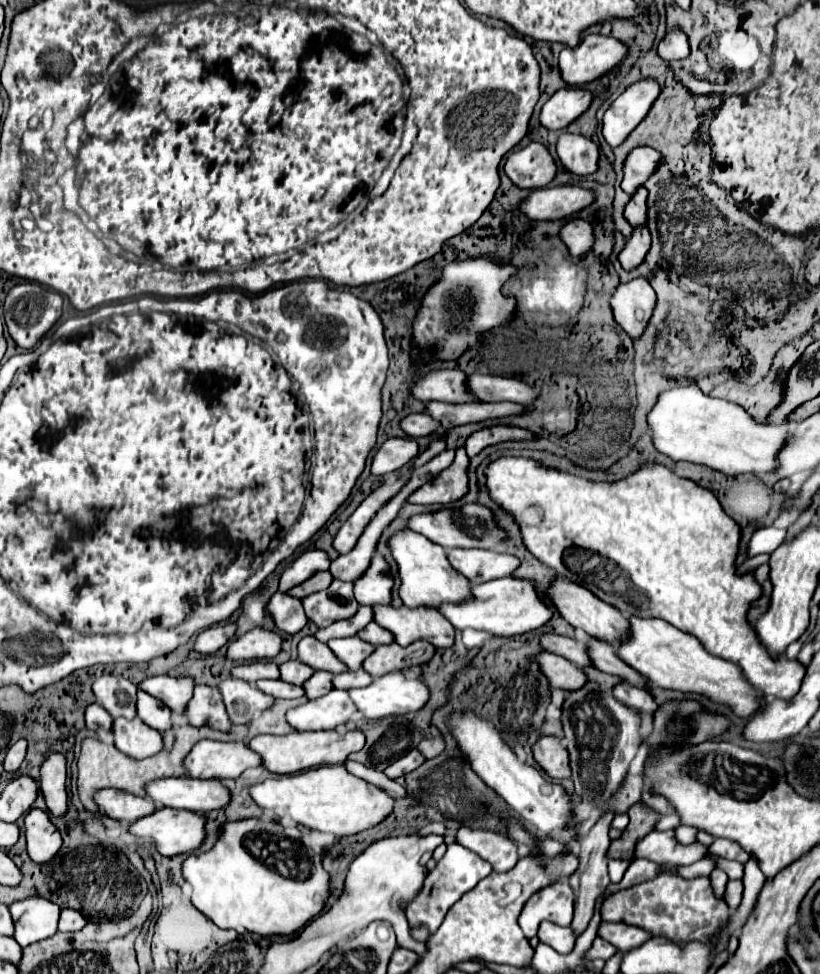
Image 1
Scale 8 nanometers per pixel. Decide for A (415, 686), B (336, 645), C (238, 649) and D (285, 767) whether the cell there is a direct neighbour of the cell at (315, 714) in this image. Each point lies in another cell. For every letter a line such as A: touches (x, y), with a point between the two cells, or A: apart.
A: touches (353, 702)
B: apart
C: apart
D: touches (317, 730)

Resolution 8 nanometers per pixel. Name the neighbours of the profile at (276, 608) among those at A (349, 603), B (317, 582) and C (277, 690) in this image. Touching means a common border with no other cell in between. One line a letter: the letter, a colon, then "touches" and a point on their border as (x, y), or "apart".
A: touches (304, 610)
B: touches (294, 596)
C: apart

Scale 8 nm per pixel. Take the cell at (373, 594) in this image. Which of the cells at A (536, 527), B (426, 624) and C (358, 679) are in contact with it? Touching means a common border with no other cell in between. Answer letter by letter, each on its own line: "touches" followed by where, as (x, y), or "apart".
A: apart
B: touches (381, 604)
C: apart

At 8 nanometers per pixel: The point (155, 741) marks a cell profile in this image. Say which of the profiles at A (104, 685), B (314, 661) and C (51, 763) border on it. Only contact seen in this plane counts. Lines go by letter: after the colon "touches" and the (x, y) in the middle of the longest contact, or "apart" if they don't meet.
A: touches (125, 718)
B: apart
C: apart

